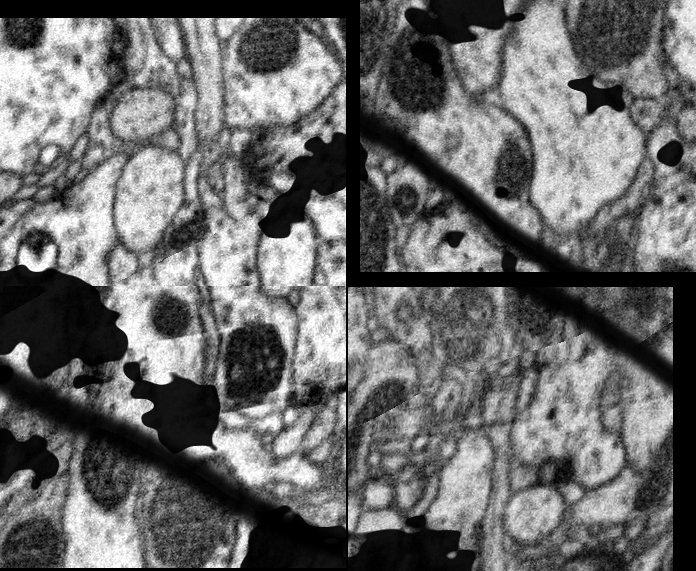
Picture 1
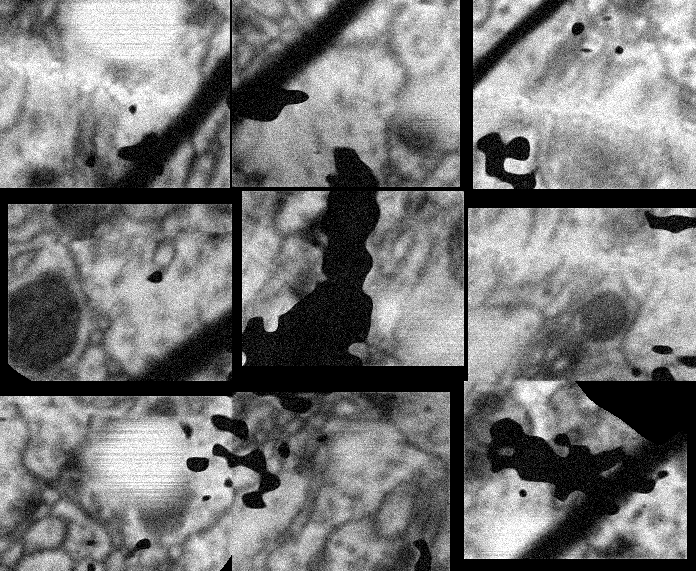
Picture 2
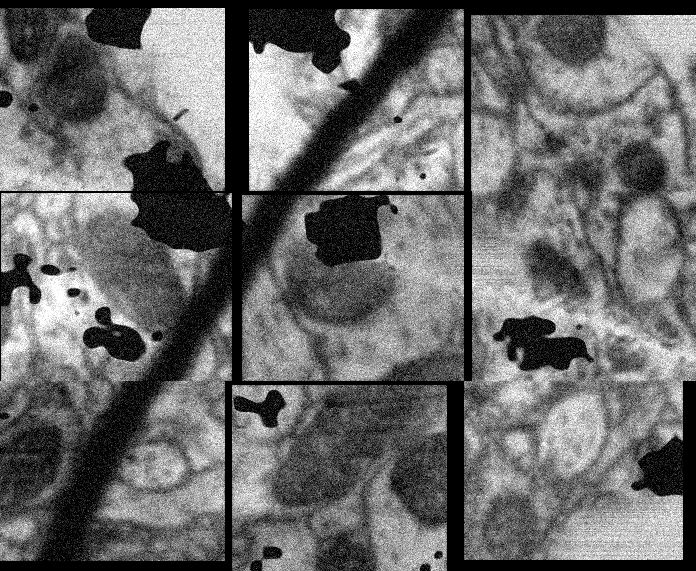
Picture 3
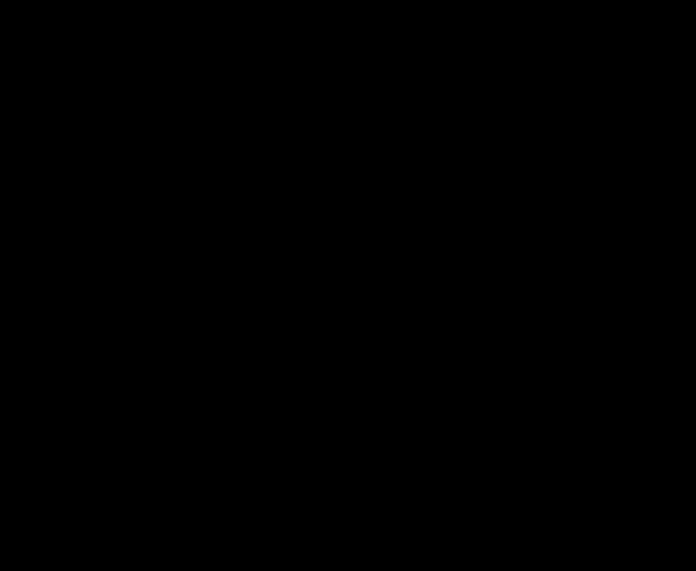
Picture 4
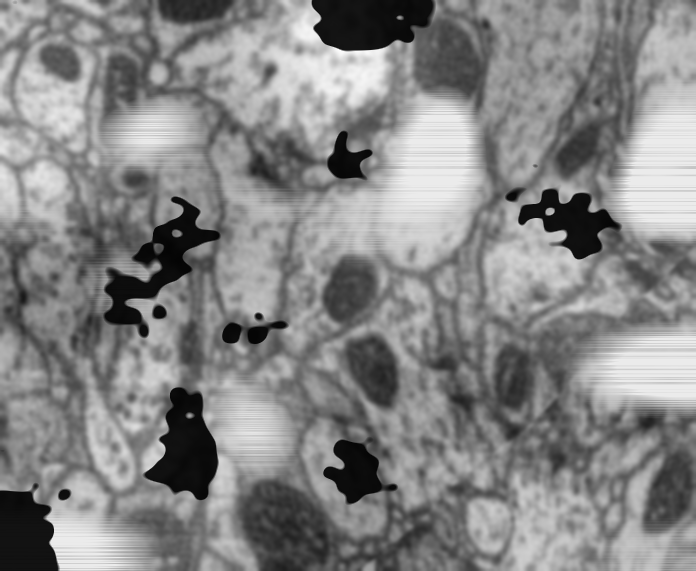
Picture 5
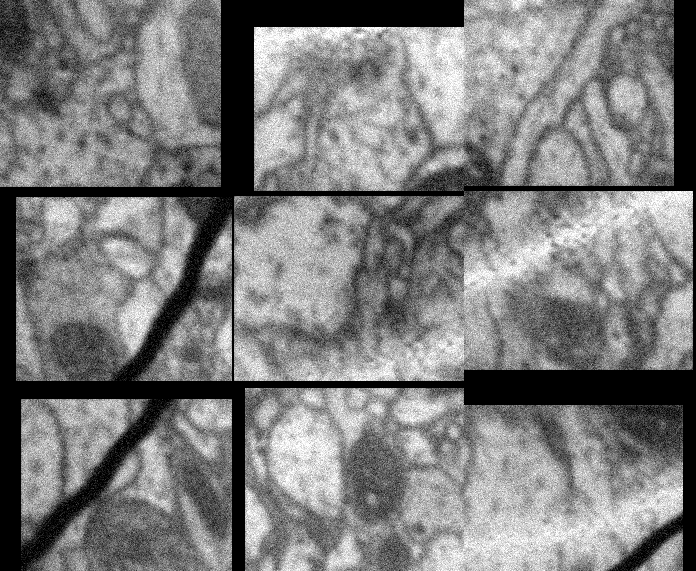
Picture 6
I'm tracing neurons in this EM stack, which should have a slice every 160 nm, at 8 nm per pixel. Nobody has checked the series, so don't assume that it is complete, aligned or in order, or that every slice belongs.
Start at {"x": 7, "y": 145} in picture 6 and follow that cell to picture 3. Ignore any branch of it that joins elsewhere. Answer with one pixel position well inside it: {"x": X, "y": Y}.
{"x": 151, "y": 466}

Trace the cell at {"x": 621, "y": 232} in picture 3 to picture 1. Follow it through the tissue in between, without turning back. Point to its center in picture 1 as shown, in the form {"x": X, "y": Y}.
{"x": 285, "y": 255}

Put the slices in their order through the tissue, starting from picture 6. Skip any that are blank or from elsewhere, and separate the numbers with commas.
6, 2, 5, 1, 3

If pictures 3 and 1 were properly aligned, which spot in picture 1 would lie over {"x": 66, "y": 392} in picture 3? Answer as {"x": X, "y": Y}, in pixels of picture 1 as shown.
{"x": 409, "y": 355}

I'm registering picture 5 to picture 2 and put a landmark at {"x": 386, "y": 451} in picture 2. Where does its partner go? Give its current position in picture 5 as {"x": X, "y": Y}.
{"x": 23, "y": 374}

